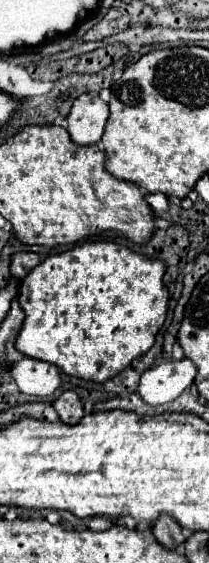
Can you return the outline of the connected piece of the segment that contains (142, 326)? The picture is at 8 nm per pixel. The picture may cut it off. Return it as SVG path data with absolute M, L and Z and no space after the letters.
M84 241L68 251L48 255L20 283L18 303L26 317L16 335L16 349L86 381L104 383L116 377L154 345L154 337L166 319L168 291L162 283L164 271L162 261L148 259L112 241Z

